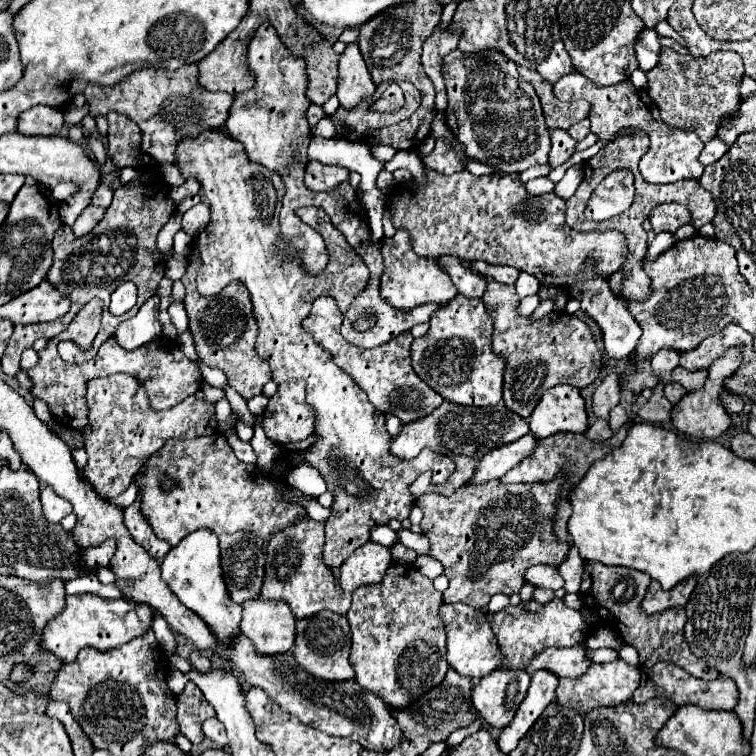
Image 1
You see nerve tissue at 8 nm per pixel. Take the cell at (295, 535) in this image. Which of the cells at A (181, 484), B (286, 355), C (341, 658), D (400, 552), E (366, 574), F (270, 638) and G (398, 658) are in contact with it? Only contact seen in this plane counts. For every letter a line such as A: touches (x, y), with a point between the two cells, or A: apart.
A: touches (265, 550)
B: touches (322, 549)
C: touches (320, 611)
D: apart
E: touches (344, 590)
F: touches (283, 600)
G: touches (350, 604)

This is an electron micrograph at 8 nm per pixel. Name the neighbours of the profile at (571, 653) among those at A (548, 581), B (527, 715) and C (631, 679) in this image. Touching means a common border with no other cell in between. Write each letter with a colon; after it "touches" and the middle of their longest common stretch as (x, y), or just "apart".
A: apart
B: touches (547, 670)
C: touches (578, 676)

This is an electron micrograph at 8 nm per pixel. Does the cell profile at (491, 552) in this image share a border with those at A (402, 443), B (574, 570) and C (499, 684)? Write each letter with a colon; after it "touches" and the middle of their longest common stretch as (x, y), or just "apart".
A: touches (440, 493)
B: touches (565, 557)
C: apart

